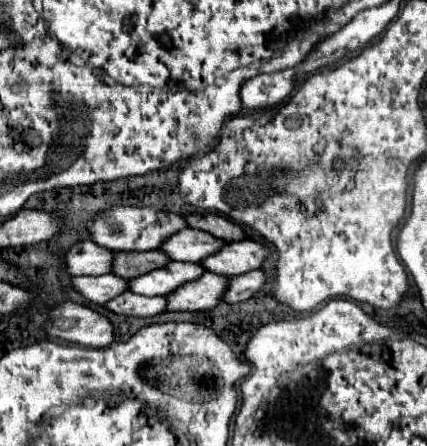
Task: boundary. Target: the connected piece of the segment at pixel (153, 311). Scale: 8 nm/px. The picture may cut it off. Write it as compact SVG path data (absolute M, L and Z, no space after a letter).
M126 291L106 303L104 307L118 313L118 315L132 315L132 317L154 317L158 313L166 311L168 297L166 295L156 295L156 297L144 297L144 295L134 295L132 291Z

